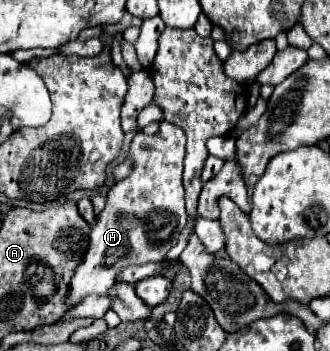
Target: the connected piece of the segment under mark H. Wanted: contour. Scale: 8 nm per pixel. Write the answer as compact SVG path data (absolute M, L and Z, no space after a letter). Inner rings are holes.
M166 121L160 123L160 131L154 135L146 135L142 131L134 135L126 153L126 161L132 163L132 175L110 187L106 207L90 227L88 249L70 279L66 295L66 303L70 307L80 305L90 295L106 295L124 267L150 263L152 257L148 255L148 247L170 245L172 249L178 243L186 225L182 185L184 145L184 131Z

